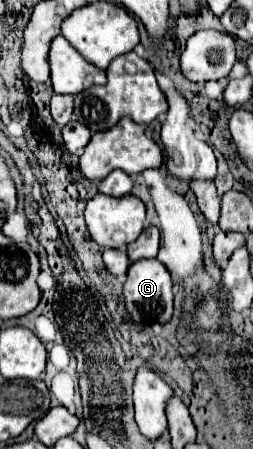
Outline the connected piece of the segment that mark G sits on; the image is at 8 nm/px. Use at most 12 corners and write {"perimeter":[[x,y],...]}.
{"perimeter":[[157,259],[129,267],[123,287],[135,323],[167,323],[173,281]]}

